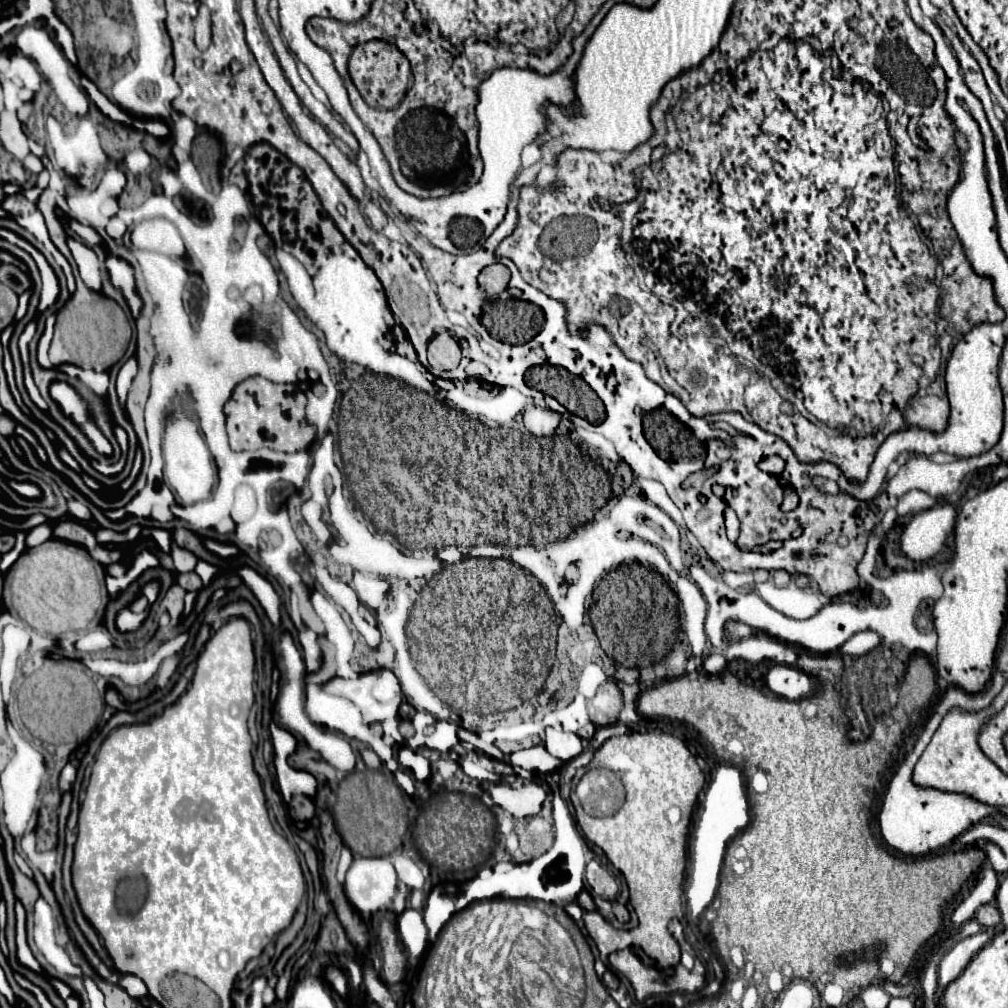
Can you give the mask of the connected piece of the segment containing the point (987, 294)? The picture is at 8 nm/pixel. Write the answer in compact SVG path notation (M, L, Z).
M981 278L981 280L977 280L977 288L979 288L979 284L981 284L981 296L977 296L975 304L967 306L967 310L971 310L971 326L977 326L981 322L987 322L987 324L1001 322L1005 318L1005 310L995 300L991 280Z

